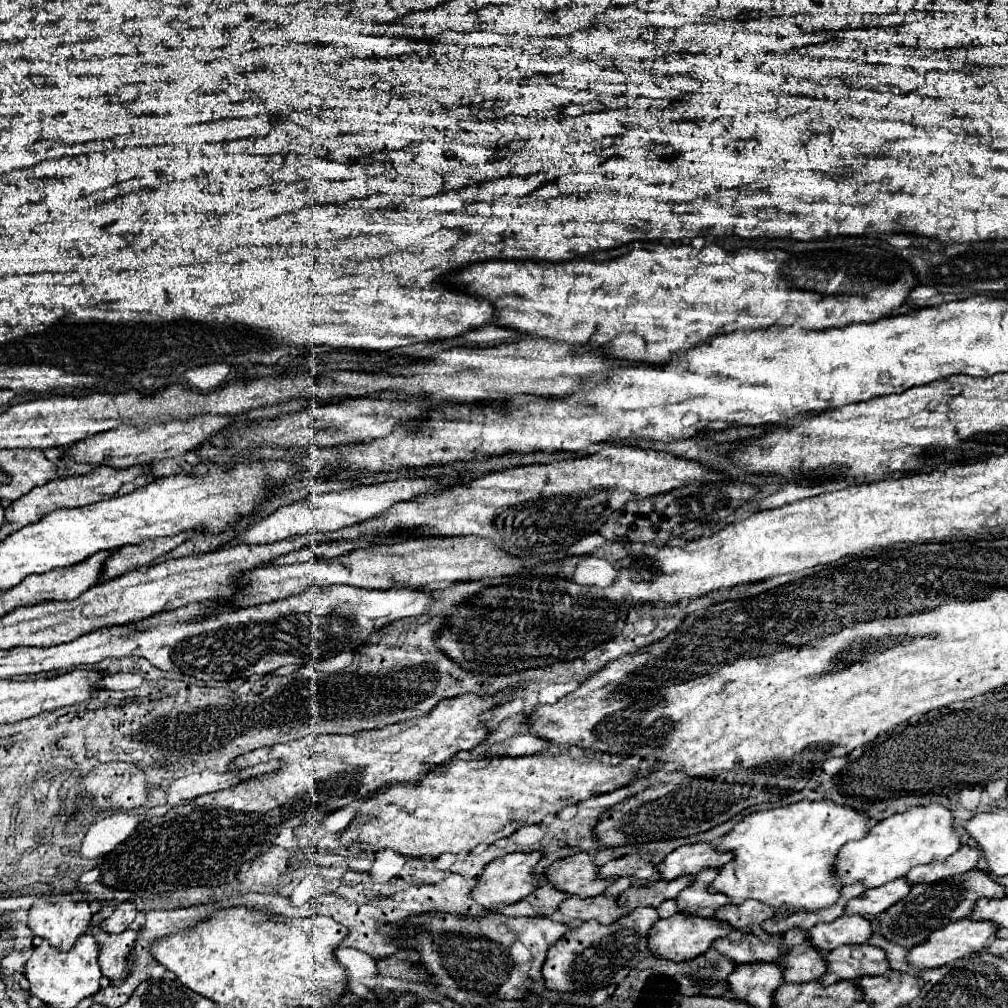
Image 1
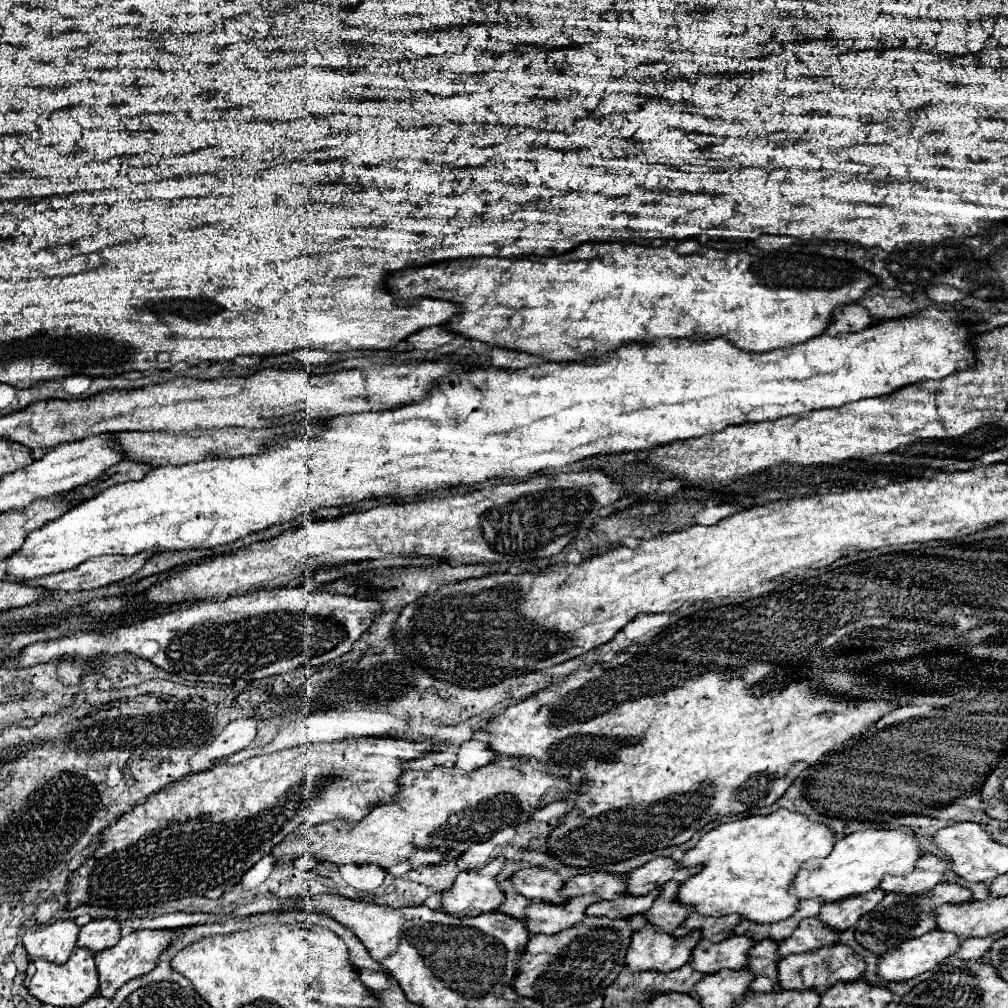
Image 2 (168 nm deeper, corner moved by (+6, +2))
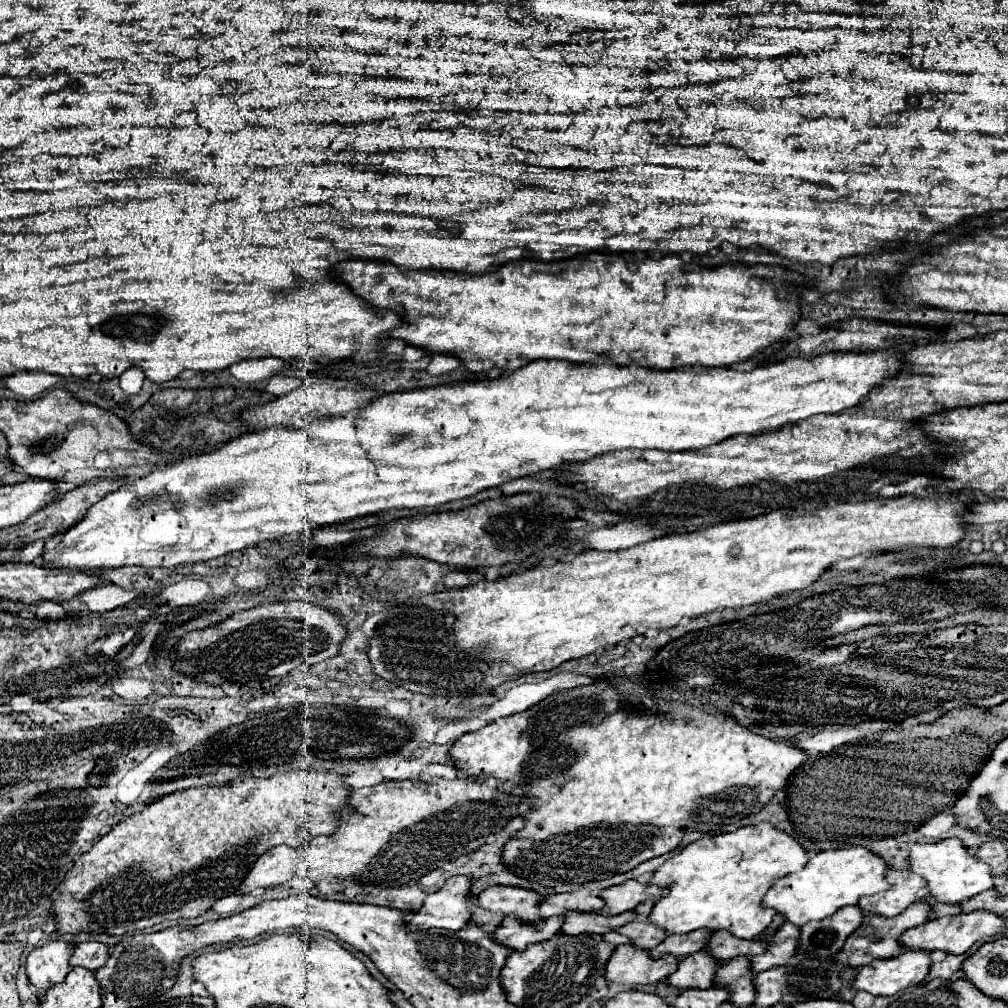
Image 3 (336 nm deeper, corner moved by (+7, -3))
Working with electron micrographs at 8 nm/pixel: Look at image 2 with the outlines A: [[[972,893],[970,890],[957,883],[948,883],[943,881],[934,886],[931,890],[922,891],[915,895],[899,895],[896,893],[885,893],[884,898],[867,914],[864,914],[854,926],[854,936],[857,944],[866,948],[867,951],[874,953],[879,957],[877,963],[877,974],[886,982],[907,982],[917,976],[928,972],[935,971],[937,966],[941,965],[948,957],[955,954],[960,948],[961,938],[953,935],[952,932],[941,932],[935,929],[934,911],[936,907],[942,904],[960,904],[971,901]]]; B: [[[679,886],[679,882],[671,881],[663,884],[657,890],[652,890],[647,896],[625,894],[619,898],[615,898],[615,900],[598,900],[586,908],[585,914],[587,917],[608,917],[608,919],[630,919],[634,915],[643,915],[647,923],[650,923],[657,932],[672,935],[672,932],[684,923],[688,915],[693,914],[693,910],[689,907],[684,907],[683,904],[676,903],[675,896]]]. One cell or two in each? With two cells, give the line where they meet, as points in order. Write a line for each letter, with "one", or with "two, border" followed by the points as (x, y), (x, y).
A: two, border (934, 929), (900, 942), (879, 957)
B: two, border (658, 888), (658, 895), (643, 915)

